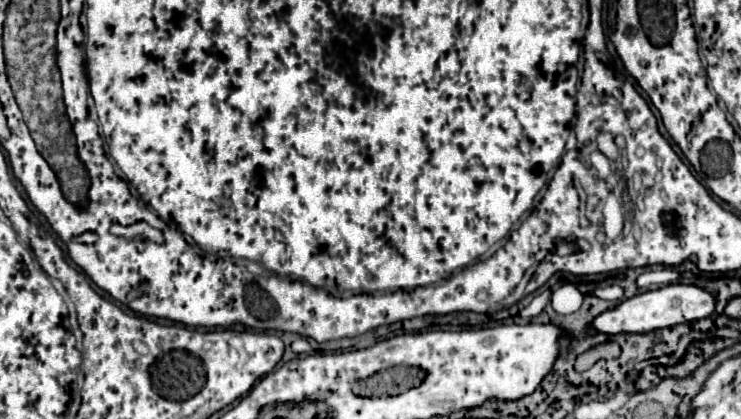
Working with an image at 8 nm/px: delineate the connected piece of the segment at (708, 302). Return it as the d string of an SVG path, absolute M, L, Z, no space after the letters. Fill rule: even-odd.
M666 285L656 291L646 291L640 293L632 299L626 299L622 305L616 309L604 311L598 315L592 323L592 329L602 331L606 335L618 335L618 333L648 333L652 329L662 329L662 327L672 327L684 321L694 321L694 319L704 319L712 315L712 293L708 293L702 287L696 285Z

